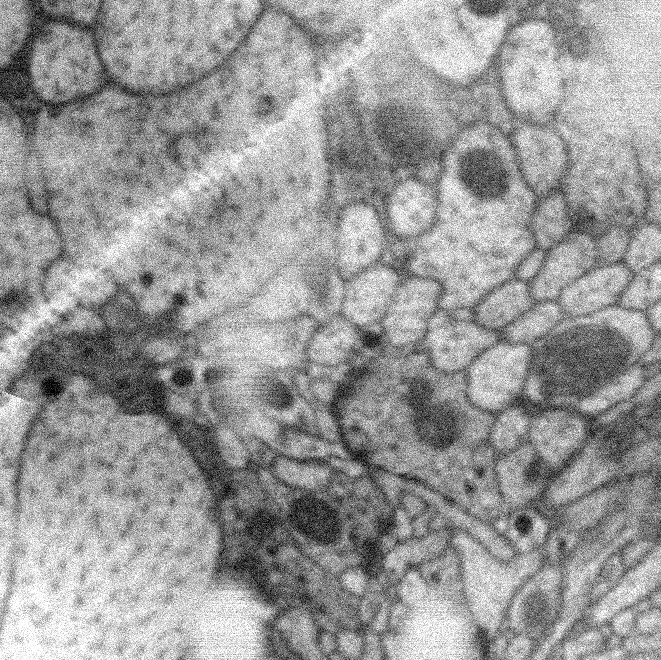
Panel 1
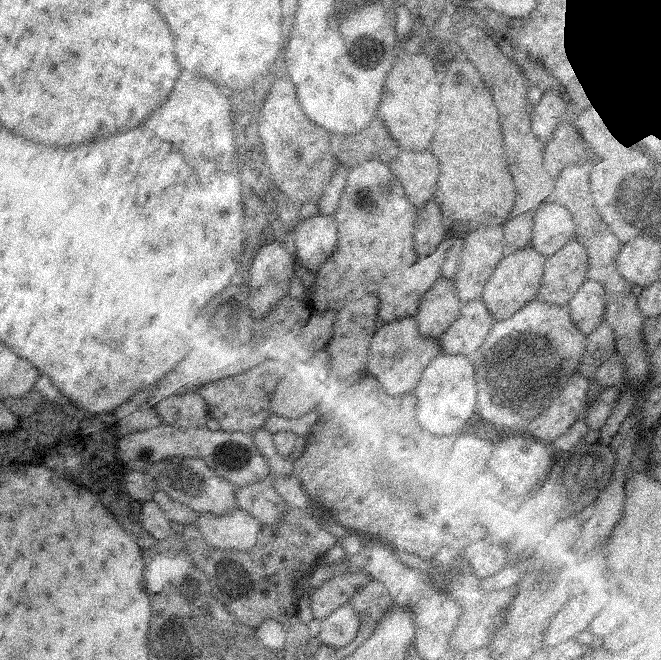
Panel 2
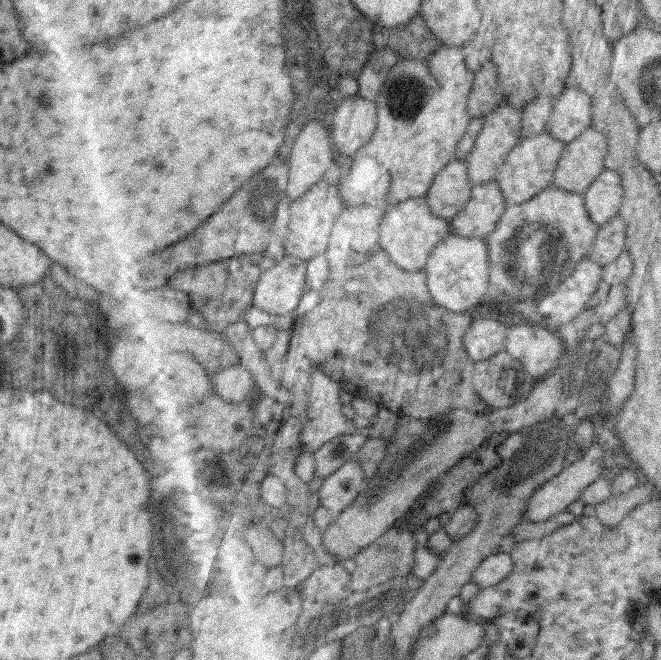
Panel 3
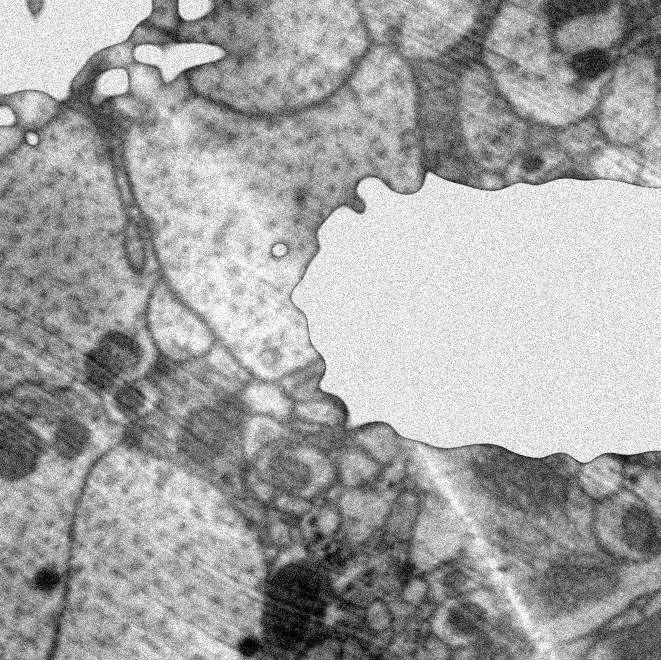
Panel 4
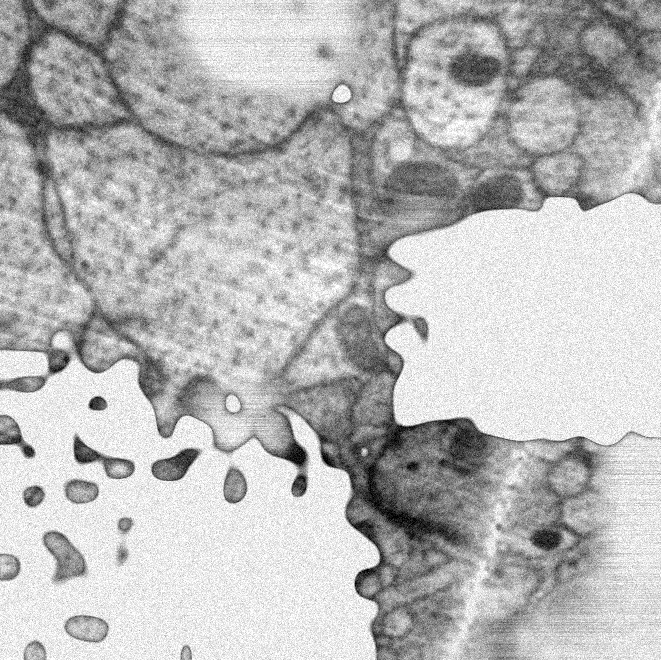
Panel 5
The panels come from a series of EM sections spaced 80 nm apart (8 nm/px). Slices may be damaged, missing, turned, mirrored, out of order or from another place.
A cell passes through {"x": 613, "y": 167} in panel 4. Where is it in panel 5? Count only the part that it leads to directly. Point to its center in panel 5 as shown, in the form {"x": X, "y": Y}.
{"x": 559, "y": 168}

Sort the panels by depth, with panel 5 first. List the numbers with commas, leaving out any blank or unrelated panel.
5, 1, 2, 3, 4

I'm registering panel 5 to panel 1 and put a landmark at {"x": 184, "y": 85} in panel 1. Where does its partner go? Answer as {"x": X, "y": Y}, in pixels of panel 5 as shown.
{"x": 234, "y": 147}

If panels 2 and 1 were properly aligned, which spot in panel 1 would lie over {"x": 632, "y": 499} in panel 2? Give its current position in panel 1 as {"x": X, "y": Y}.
{"x": 654, "y": 483}

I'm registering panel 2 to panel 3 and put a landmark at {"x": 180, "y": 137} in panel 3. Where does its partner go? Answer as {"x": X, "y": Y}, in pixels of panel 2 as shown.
{"x": 144, "y": 252}

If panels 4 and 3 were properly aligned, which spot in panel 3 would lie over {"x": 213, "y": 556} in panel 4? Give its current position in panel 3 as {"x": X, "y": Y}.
{"x": 99, "y": 477}

